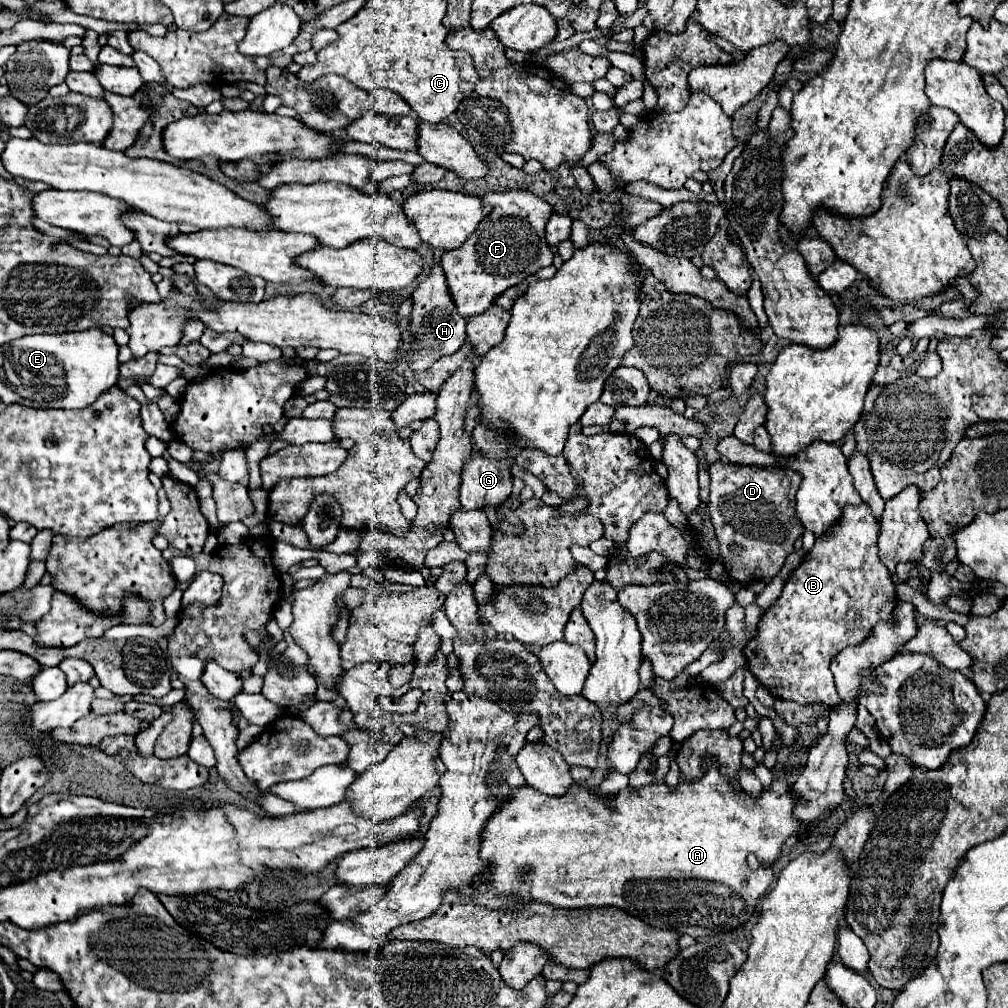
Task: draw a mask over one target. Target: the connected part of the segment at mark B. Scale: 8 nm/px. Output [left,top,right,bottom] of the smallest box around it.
[743,504,897,708]

